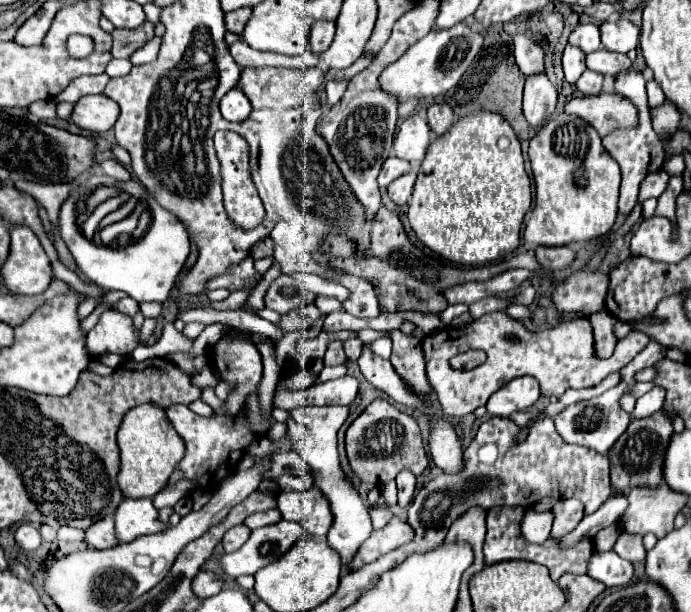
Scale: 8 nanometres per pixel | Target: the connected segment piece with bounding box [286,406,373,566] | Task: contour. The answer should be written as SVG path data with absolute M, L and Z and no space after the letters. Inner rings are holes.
M300 406L290 410L290 416L286 420L288 424L288 436L294 440L294 448L306 458L306 462L314 470L314 484L328 496L332 514L334 514L334 524L328 534L330 546L344 554L342 564L346 566L356 548L362 544L372 534L373 527L370 522L370 514L366 510L364 500L358 496L356 488L344 480L344 472L340 468L338 460L338 450L336 450L336 432L348 418L348 406L336 406L336 408L318 408L318 406Z

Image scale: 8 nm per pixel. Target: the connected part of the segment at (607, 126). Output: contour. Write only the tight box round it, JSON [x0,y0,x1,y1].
[566,94,638,138]

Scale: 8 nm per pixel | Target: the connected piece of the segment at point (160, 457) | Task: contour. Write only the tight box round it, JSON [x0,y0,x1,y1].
[118,404,184,498]

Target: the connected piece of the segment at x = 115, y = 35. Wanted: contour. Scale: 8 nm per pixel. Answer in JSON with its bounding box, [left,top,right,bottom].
[112,22,154,58]

